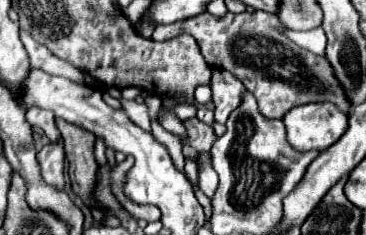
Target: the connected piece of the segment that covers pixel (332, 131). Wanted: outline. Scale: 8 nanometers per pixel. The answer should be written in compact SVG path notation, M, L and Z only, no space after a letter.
M331 103L299 105L283 117L283 123L287 127L287 141L297 151L311 151L311 149L323 151L331 143L339 141L339 137L347 131L347 115L341 113L339 109L335 109L335 105L331 105Z

